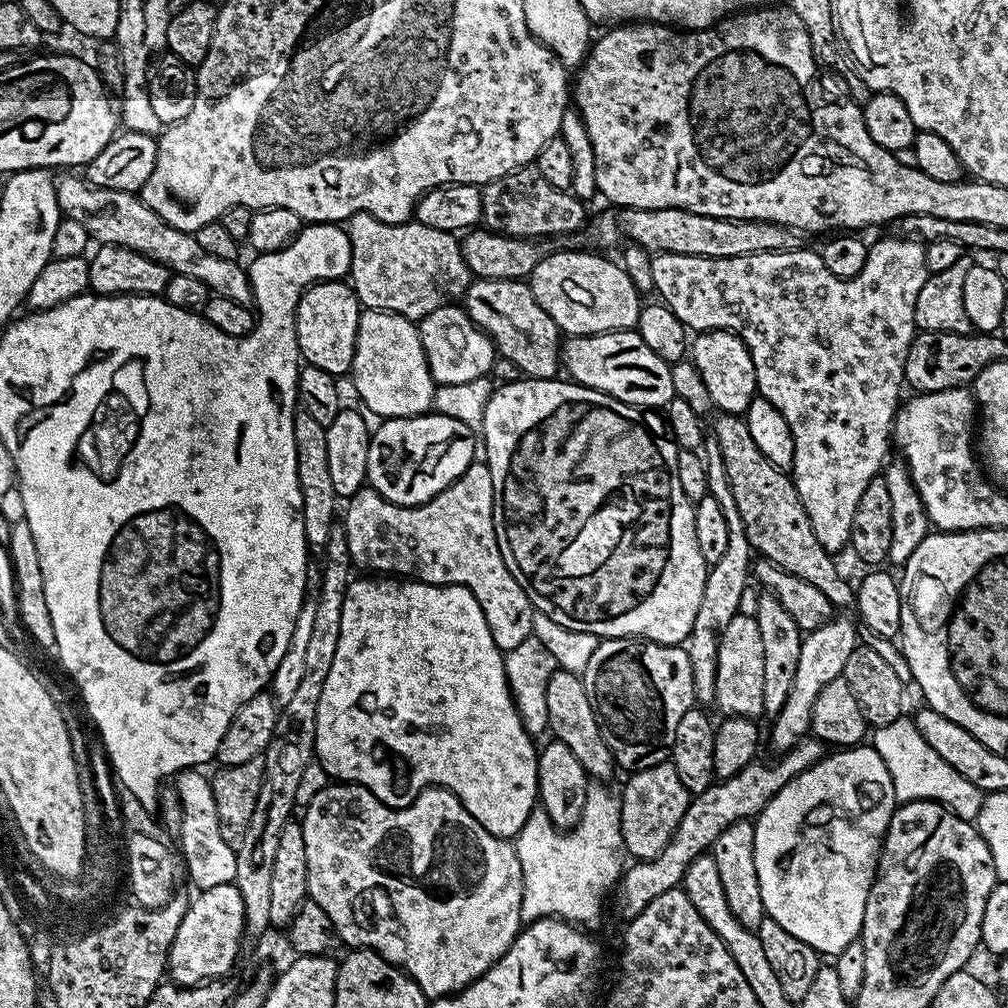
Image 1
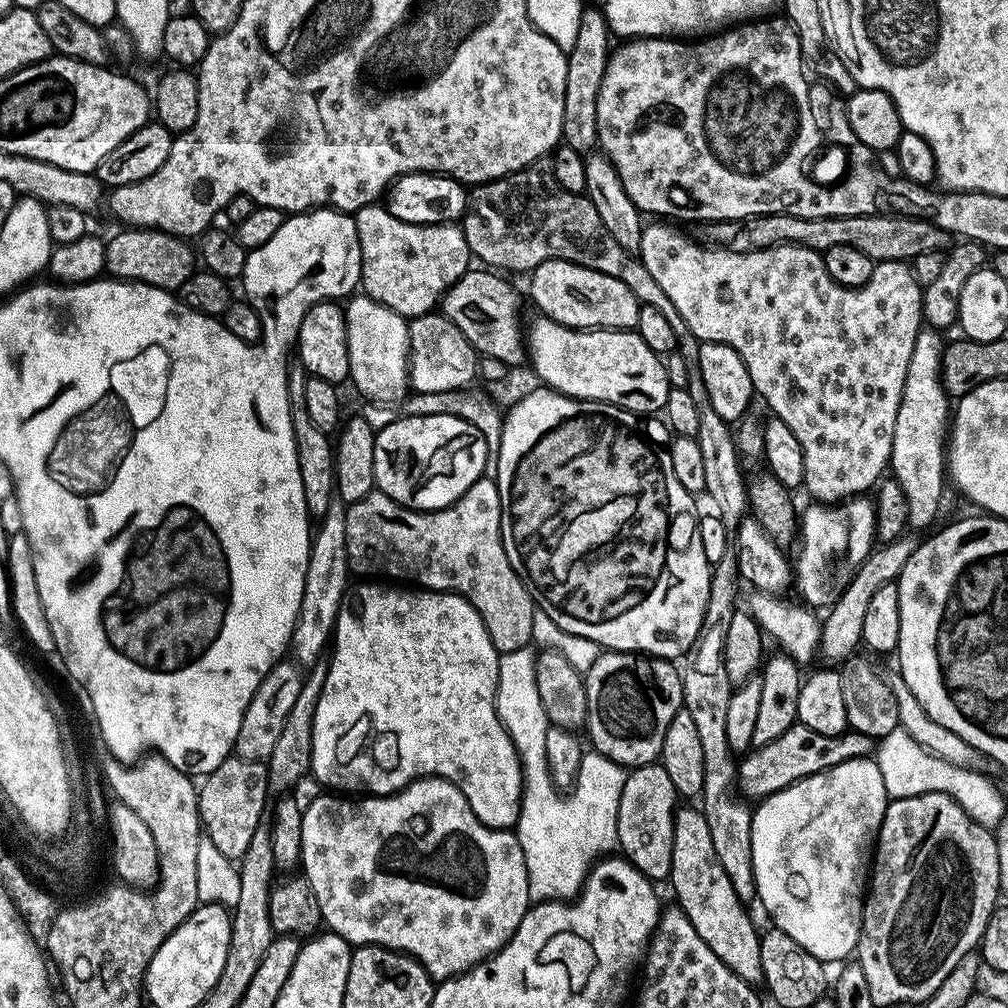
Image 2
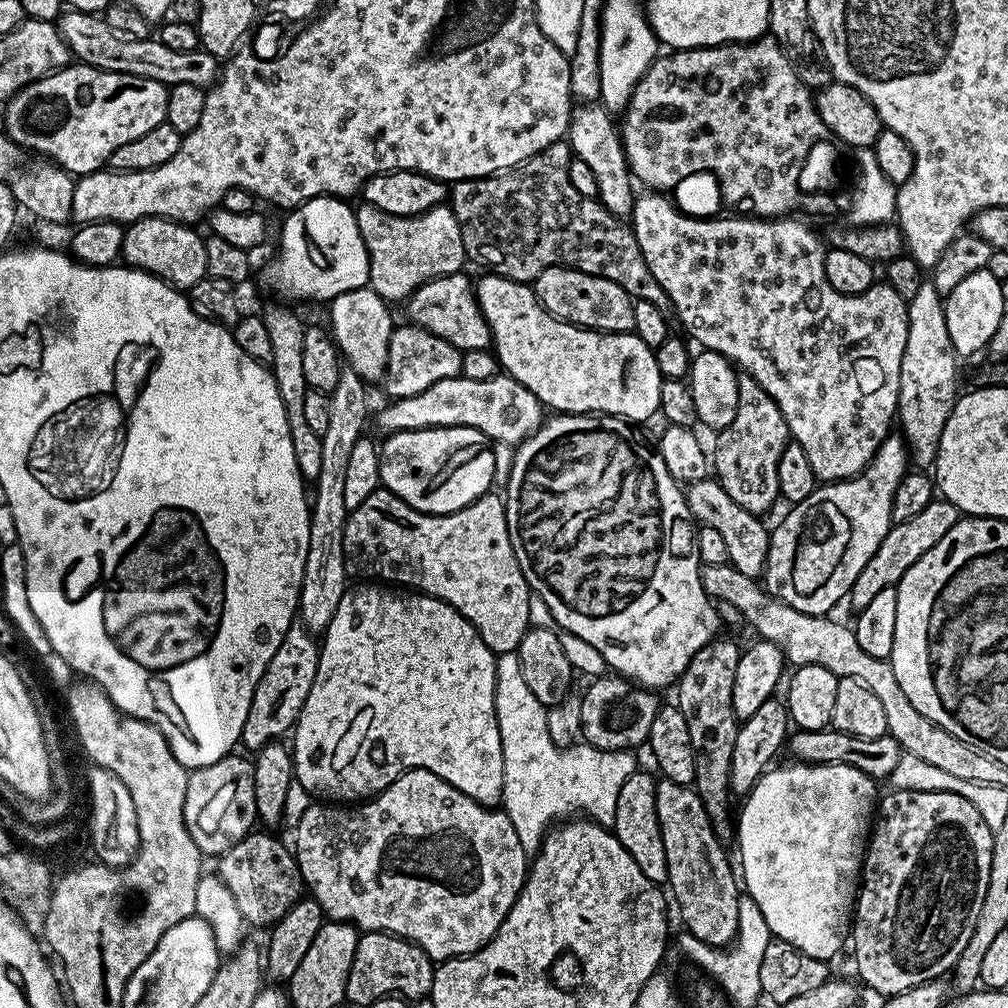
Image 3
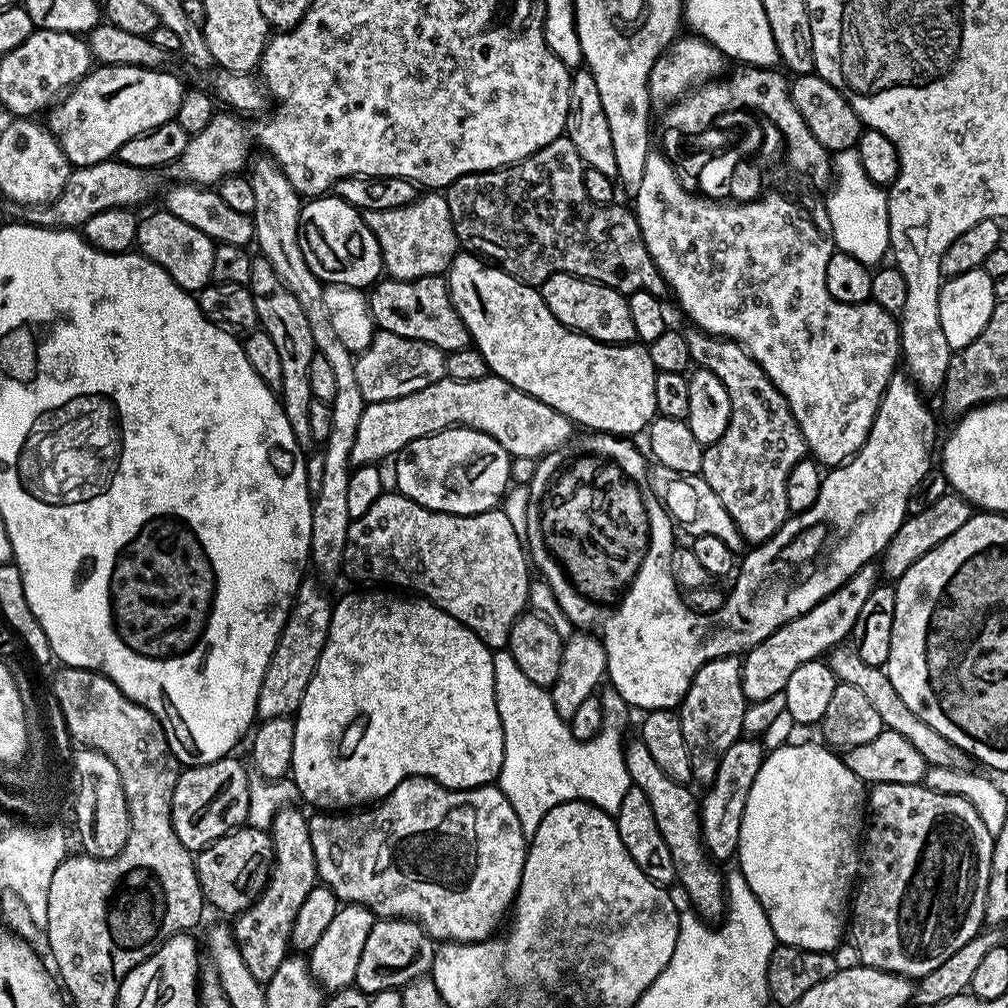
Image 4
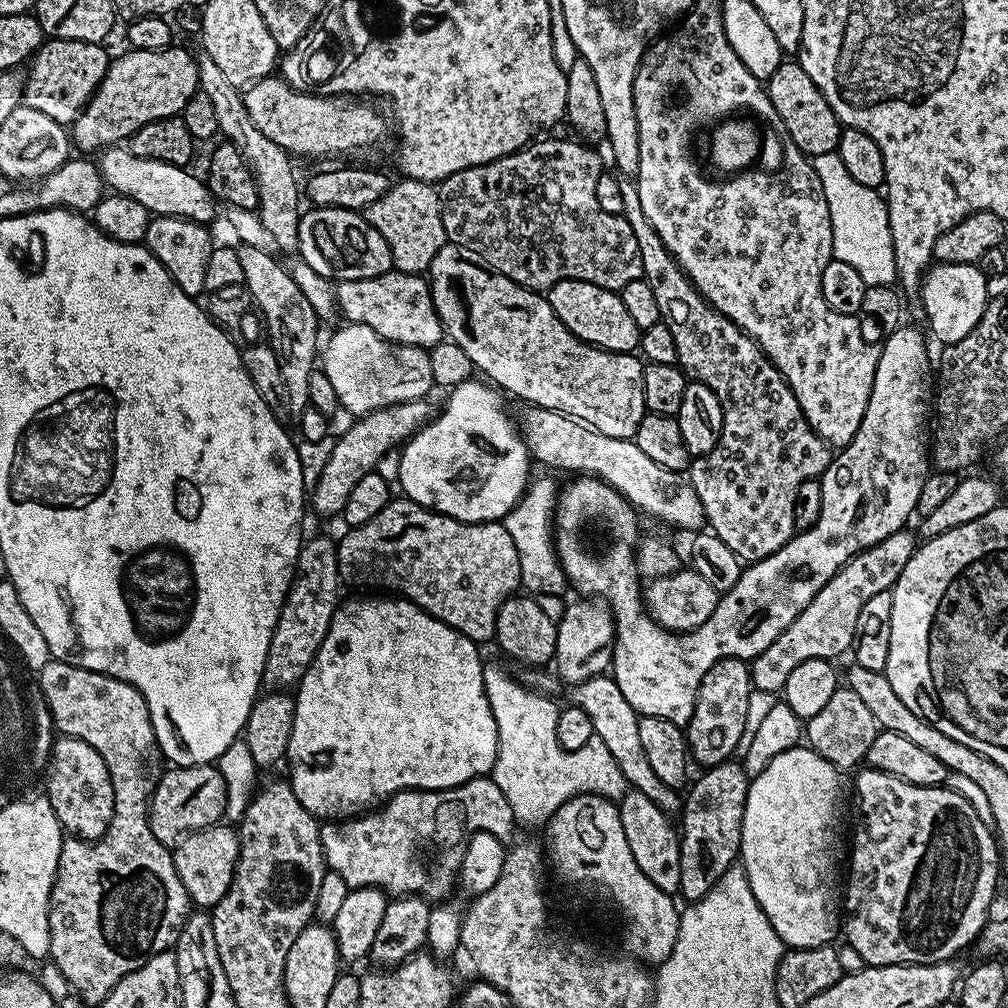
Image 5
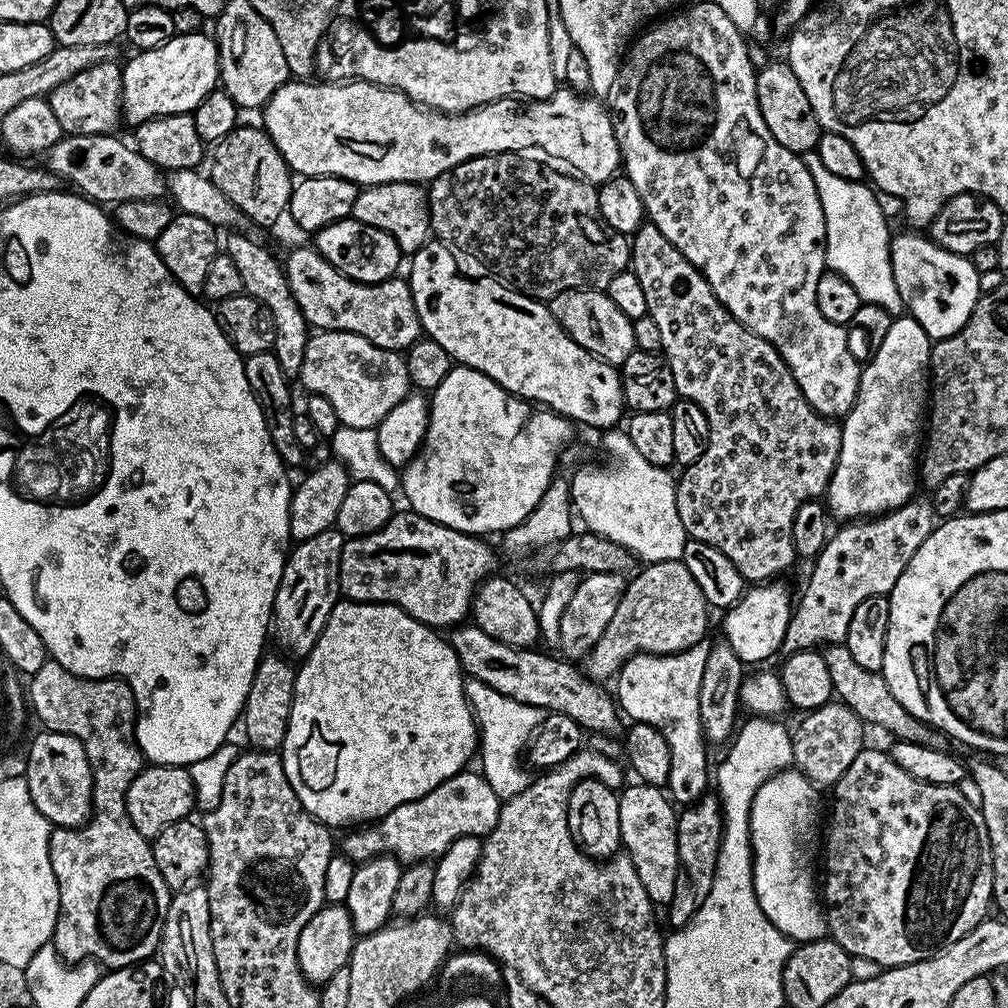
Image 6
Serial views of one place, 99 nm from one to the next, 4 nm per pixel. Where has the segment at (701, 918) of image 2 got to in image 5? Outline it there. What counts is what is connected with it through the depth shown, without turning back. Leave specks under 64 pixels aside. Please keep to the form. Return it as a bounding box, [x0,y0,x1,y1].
[571,675,682,814]

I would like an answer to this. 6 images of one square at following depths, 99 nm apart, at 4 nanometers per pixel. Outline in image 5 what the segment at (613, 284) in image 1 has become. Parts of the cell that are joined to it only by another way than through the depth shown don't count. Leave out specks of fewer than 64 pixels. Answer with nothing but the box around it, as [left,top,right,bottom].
[546,280,642,353]

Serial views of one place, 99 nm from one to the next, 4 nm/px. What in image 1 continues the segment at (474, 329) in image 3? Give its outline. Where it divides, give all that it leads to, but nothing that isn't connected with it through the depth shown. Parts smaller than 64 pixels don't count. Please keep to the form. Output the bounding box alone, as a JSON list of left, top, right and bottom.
[462,279,562,380]

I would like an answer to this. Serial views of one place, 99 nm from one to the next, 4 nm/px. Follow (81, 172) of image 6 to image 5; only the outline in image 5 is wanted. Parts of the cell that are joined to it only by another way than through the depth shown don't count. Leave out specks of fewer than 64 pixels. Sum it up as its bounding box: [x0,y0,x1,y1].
[98,146,217,225]

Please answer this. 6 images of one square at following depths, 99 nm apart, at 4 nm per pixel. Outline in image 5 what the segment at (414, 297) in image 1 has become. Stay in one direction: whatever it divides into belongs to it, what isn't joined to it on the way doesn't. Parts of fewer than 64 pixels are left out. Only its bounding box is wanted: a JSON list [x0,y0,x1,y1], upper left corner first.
[362,178,446,273]

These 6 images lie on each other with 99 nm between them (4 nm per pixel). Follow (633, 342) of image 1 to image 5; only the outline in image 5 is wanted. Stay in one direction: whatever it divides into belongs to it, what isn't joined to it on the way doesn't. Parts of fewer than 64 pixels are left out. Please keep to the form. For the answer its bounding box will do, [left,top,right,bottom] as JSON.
[430,246,646,440]

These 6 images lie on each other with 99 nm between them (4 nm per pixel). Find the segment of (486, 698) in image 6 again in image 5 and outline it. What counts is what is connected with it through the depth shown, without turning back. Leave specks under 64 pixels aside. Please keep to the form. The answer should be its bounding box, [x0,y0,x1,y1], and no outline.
[484,667,629,825]

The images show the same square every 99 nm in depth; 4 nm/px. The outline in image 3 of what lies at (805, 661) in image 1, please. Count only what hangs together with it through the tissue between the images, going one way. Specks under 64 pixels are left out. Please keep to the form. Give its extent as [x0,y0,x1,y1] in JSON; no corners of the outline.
[850,498,962,609]

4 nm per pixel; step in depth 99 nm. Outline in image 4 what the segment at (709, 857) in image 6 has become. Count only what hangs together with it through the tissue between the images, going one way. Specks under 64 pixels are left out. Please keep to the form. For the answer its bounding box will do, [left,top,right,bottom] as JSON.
[699,738,766,862]

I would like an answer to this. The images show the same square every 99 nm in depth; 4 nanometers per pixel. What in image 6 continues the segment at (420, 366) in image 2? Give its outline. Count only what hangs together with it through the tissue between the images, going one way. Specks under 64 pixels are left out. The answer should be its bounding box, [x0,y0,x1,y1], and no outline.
[298,331,410,429]

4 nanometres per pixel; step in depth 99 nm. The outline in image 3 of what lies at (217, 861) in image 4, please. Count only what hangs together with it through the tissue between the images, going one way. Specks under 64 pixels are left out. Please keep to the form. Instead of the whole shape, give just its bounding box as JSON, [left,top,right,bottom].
[218,830,306,929]

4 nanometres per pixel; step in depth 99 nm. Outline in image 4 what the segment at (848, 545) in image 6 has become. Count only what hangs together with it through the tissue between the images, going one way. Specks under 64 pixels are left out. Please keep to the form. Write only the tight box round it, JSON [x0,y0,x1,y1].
[740,563,878,704]

